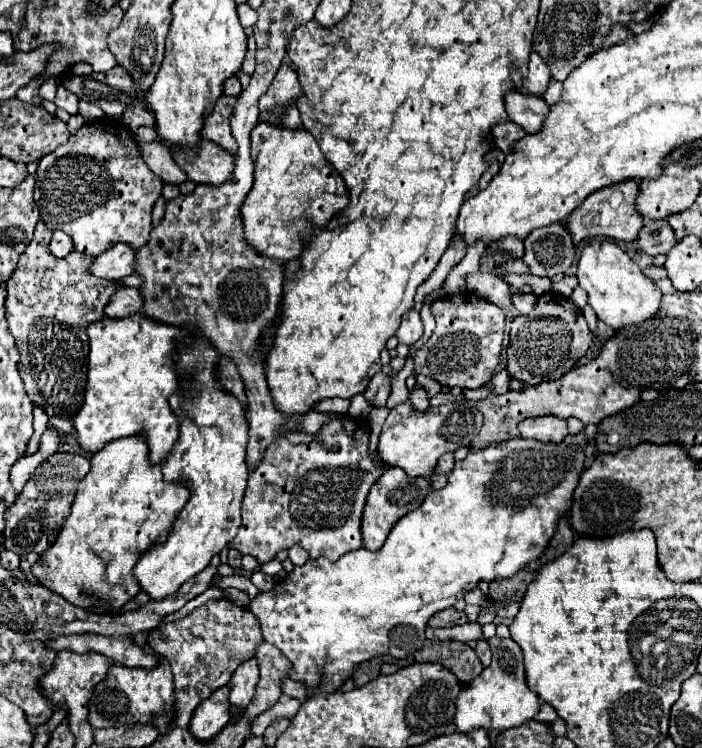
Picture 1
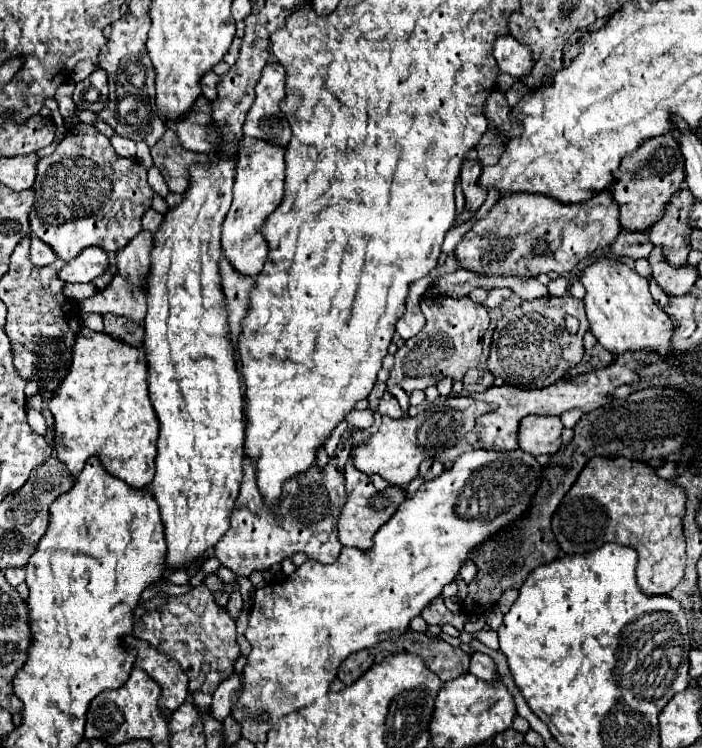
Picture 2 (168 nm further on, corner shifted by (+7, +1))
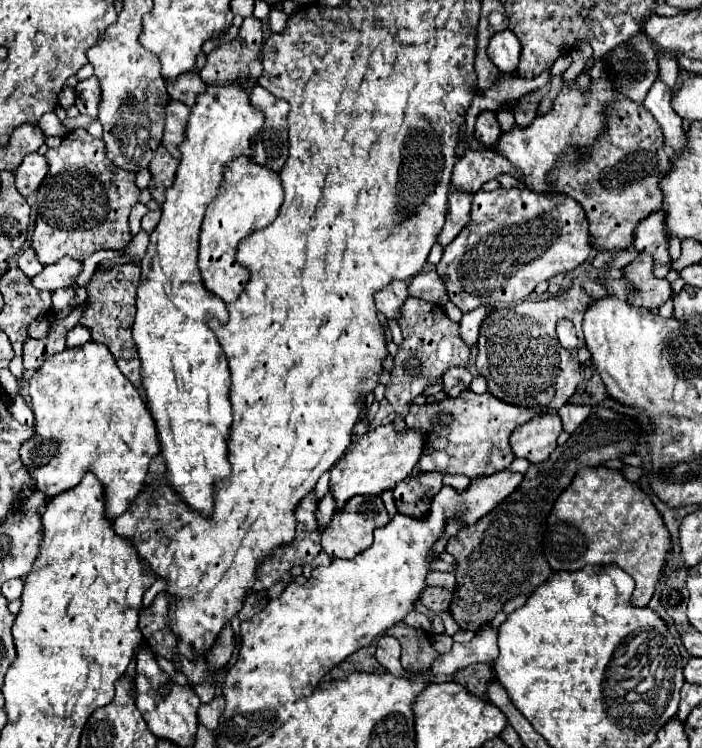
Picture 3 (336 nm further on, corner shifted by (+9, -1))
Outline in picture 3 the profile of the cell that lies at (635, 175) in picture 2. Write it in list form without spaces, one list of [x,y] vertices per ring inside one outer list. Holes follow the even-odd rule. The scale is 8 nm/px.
[[[621,97],[611,103],[611,111],[615,111],[615,115],[611,115],[607,131],[603,131],[603,135],[599,135],[599,139],[595,141],[595,147],[591,147],[591,159],[587,159],[587,163],[571,163],[571,155],[563,155],[559,163],[555,163],[555,167],[551,169],[551,179],[555,179],[555,191],[547,191],[565,193],[585,209],[591,243],[599,251],[623,251],[633,243],[633,231],[637,223],[661,209],[663,195],[659,189],[659,181],[663,177],[663,169],[671,169],[671,159],[667,153],[663,153],[661,127],[643,105]]]

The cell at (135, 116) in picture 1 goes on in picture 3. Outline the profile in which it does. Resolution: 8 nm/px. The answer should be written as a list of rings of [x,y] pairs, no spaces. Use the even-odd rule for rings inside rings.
[[[161,145],[151,163],[149,163],[149,173],[151,173],[151,183],[149,183],[149,191],[153,195],[153,199],[161,205],[165,201],[165,189],[171,187],[173,179],[175,179],[175,169],[177,169],[179,161],[173,159],[167,149]]]

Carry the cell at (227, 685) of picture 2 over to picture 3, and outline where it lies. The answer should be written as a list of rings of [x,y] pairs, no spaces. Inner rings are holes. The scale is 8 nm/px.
[[[221,695],[215,697],[213,701],[201,705],[201,707],[199,707],[199,713],[197,713],[199,723],[201,723],[203,727],[207,727],[209,731],[213,731],[213,727],[219,725],[219,715],[221,715],[223,707],[225,707],[225,699],[223,699]]]

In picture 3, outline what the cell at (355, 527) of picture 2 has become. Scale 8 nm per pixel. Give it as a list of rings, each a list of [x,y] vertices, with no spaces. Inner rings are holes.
[[[353,497],[353,499],[349,499],[347,509],[341,513],[335,513],[331,525],[325,529],[325,533],[321,537],[323,549],[329,553],[329,557],[335,557],[335,559],[353,559],[355,555],[359,555],[373,543],[373,531],[377,527],[383,527],[389,523],[387,511],[381,511],[379,497]],[[377,507],[379,507],[379,511],[377,511]]]

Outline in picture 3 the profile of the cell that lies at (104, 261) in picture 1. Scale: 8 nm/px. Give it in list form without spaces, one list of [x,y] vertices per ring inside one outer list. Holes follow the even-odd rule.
[[[63,257],[63,259],[59,259],[59,263],[43,267],[43,271],[39,275],[35,275],[31,279],[31,283],[37,289],[57,291],[57,289],[63,289],[63,287],[71,287],[75,277],[79,275],[79,271],[81,271],[81,261]]]

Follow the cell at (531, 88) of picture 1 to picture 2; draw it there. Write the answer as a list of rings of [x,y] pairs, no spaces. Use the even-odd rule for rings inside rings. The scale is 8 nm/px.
[[[505,35],[505,37],[495,41],[493,57],[497,59],[499,69],[503,73],[515,77],[515,79],[527,77],[531,73],[531,69],[533,69],[531,49],[525,43],[511,37],[511,35]]]

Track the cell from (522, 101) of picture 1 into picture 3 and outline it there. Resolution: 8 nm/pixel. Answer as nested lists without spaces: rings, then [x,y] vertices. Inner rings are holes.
[[[493,111],[479,113],[477,123],[475,123],[475,139],[485,145],[495,145],[499,135],[501,135],[501,131],[499,131],[499,123],[497,123],[497,115]]]

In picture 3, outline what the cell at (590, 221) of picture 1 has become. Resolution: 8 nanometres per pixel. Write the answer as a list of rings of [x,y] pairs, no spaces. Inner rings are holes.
[[[495,189],[495,191],[477,191],[473,195],[473,203],[471,203],[471,221],[467,223],[467,227],[461,229],[461,233],[445,247],[441,261],[437,263],[437,273],[441,275],[441,279],[445,281],[447,293],[449,293],[449,301],[463,313],[469,313],[481,305],[485,307],[493,307],[495,303],[513,303],[513,301],[523,301],[527,299],[527,295],[541,283],[541,281],[549,281],[553,275],[557,273],[567,273],[573,271],[577,265],[581,265],[589,255],[591,255],[593,247],[589,241],[589,233],[587,233],[587,217],[585,211],[579,203],[575,203],[571,197],[565,195],[547,195],[547,193],[535,193],[529,189]]]

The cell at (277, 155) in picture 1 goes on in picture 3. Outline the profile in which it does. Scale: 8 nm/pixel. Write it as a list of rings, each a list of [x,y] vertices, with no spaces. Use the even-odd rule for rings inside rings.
[[[243,157],[227,165],[221,189],[217,193],[217,199],[213,199],[207,207],[199,235],[199,271],[203,277],[203,285],[209,293],[213,293],[225,303],[233,303],[239,297],[243,285],[249,279],[249,273],[245,267],[239,267],[239,263],[235,263],[237,245],[243,237],[273,223],[283,200],[281,179],[271,169]]]

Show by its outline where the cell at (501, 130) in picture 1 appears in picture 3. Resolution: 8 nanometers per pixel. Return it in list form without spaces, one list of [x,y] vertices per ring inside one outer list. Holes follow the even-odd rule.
[[[489,149],[465,151],[465,155],[459,157],[455,163],[451,185],[457,191],[477,193],[483,187],[483,183],[503,173],[515,175],[515,167],[511,167],[511,163],[507,163],[507,159],[503,159],[501,155],[495,155],[495,151]]]

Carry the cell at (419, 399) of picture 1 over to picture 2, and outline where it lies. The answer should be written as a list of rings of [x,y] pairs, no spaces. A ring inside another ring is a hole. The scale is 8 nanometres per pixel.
[[[385,393],[385,395],[381,397],[377,411],[379,411],[381,415],[389,415],[391,419],[401,419],[401,417],[405,417],[405,413],[401,411],[401,405],[397,405],[397,401],[395,401],[395,397],[393,397],[391,393]]]

